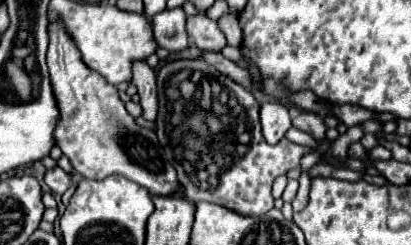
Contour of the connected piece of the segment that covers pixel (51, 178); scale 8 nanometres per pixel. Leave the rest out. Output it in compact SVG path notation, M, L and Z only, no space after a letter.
M59 166L53 168L53 170L47 170L45 174L45 184L51 188L53 194L63 194L69 186L71 186L71 178L67 172L63 172Z

